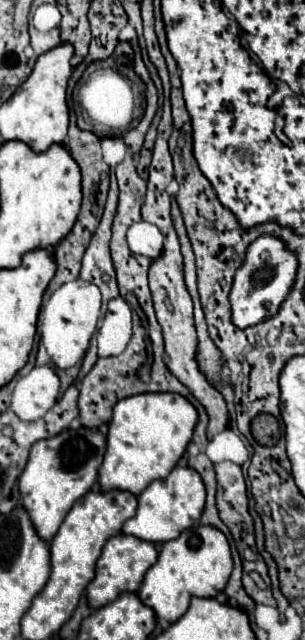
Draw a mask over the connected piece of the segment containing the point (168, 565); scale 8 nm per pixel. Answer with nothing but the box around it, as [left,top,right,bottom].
[137,524,233,622]

